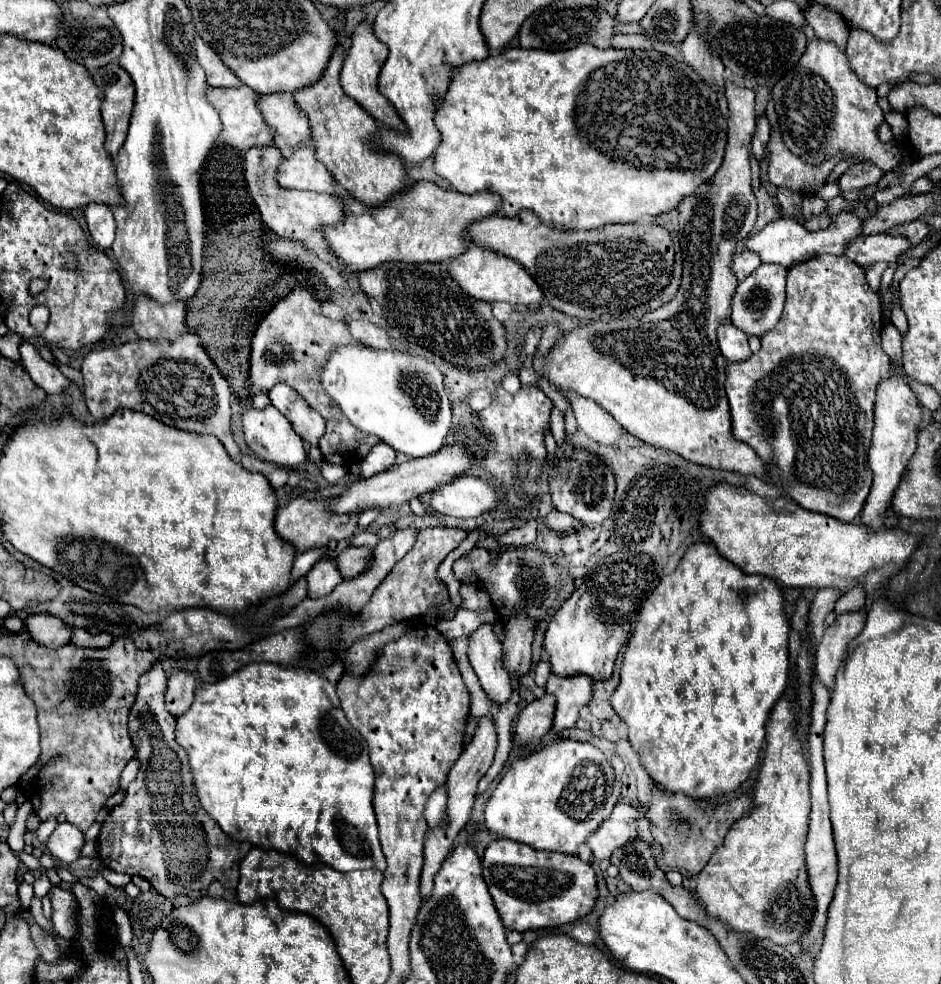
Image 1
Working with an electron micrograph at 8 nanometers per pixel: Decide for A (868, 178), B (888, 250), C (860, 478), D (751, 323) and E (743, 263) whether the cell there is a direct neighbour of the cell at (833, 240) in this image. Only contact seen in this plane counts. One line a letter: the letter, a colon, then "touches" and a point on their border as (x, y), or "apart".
A: apart
B: touches (847, 241)
C: touches (814, 256)
D: touches (777, 263)
E: touches (753, 251)

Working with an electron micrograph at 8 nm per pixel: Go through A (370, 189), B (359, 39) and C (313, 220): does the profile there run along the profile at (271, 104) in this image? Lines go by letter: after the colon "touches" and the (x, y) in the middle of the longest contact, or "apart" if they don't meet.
A: touches (304, 113)
B: apart
C: touches (279, 150)

